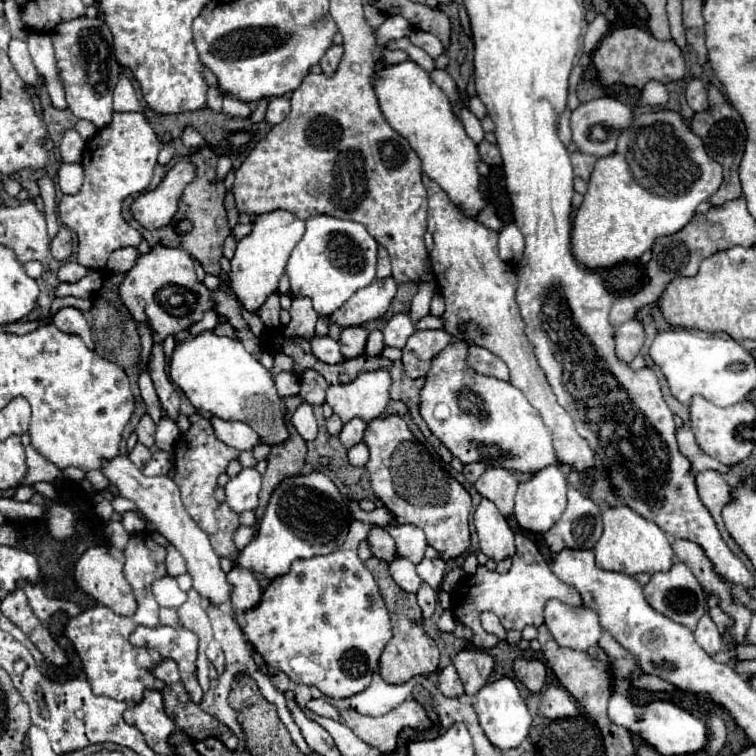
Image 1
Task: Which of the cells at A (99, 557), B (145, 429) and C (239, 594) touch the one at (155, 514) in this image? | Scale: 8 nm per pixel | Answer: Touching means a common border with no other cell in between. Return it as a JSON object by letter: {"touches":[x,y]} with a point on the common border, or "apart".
{"A":"apart","B":"apart","C":{"touches":[232,589]}}

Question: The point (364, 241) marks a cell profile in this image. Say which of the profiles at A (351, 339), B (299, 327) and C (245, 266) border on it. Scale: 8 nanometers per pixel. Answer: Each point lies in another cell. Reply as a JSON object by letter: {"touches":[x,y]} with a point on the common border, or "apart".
{"A":"apart","B":{"touches":[311,301]},"C":{"touches":[294,246]}}

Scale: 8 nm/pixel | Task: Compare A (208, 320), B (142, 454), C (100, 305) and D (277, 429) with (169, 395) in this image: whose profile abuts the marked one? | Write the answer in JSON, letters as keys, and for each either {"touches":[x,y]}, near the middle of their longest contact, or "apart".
{"A":{"touches":[201,318]},"B":"apart","C":{"touches":[124,303]},"D":{"touches":[169,376]}}

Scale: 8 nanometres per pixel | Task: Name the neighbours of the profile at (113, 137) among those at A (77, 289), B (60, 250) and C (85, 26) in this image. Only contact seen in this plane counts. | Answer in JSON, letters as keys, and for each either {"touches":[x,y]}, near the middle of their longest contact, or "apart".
{"A":{"touches":[97,270]},"B":{"touches":[68,228]},"C":{"touches":[107,124]}}

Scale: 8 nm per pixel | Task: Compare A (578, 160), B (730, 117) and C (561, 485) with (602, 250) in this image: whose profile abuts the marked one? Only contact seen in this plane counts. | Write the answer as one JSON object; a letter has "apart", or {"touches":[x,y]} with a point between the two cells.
{"A":{"touches":[592,169]},"B":{"touches":[708,156]},"C":"apart"}

